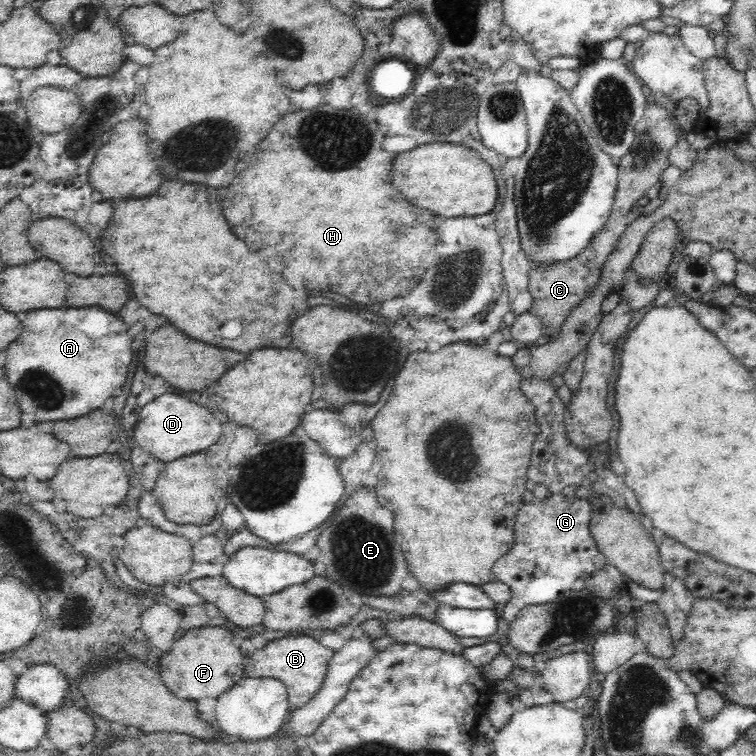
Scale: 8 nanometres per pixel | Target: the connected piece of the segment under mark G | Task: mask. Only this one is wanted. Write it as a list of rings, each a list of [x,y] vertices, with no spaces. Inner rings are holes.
[[[571,493],[550,494],[543,502],[534,500],[531,504],[523,504],[517,512],[517,524],[514,527],[515,541],[510,550],[497,560],[493,566],[494,580],[503,582],[509,587],[511,597],[506,602],[501,618],[507,626],[514,622],[516,615],[524,608],[536,604],[548,604],[563,596],[566,592],[571,592],[579,586],[581,574],[591,575],[597,570],[603,569],[607,565],[606,557],[598,550],[590,529],[591,505],[587,500],[575,500]]]

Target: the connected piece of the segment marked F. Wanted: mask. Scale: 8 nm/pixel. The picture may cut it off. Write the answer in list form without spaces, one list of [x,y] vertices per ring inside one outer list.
[[[202,627],[185,632],[174,648],[159,658],[158,671],[165,685],[178,697],[197,702],[201,698],[218,698],[245,676],[244,657],[232,644],[233,636],[222,627]]]

